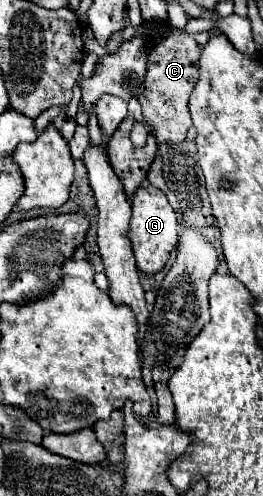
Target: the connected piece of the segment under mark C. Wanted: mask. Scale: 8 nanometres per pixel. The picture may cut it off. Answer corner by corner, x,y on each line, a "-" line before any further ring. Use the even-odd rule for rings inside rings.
210,32
186,34
186,36
170,36
158,42
148,52
148,72
144,82
144,92
138,96
142,104
144,122
152,128
152,134
160,144
182,142
186,138
188,128
192,126
192,118
188,112
188,96
198,82
198,58
202,48
206,46

